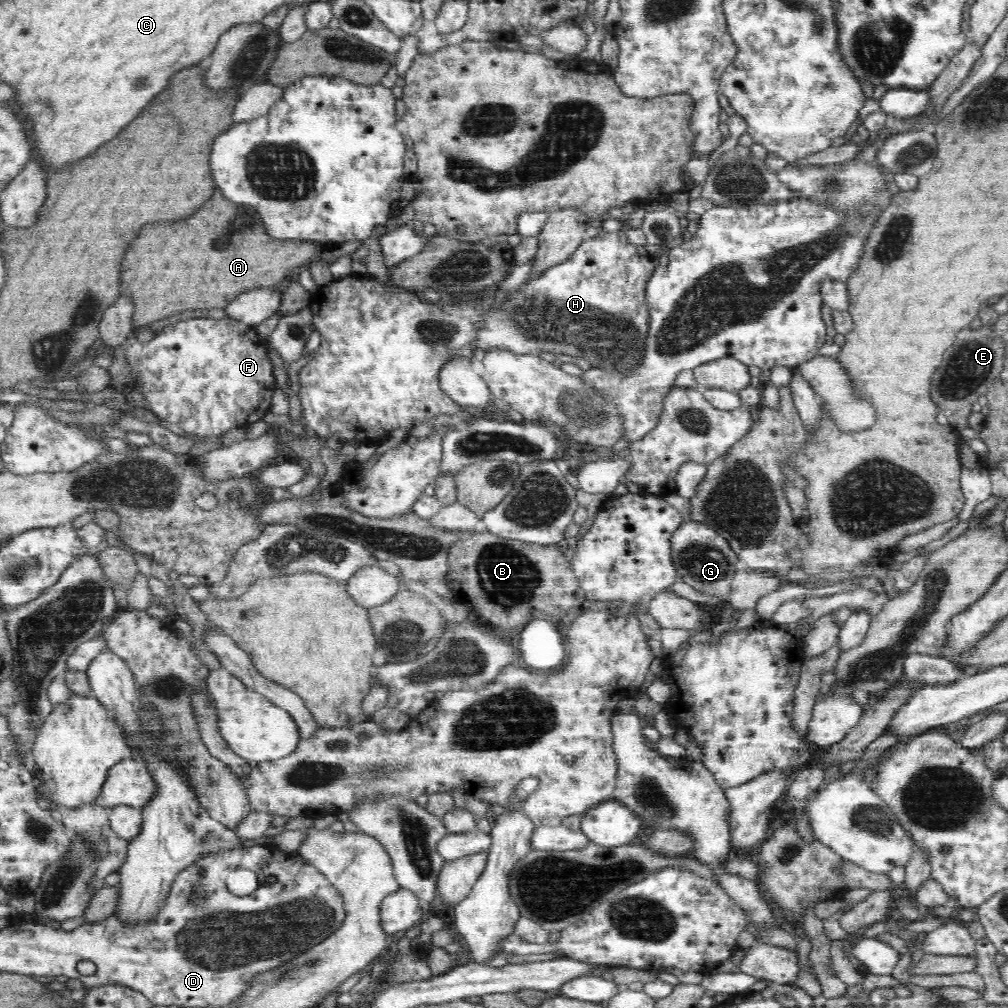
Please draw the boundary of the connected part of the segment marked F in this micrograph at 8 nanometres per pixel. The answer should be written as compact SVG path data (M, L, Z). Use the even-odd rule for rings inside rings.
M225 317L222 320L212 320L212 318L192 318L192 320L184 320L184 322L178 322L178 324L172 324L165 327L161 332L156 334L152 340L146 343L140 343L136 340L135 334L124 342L120 349L126 355L126 359L132 372L132 378L134 378L134 385L132 386L132 392L135 390L136 381L141 380L141 388L143 388L143 395L147 400L147 406L149 408L150 417L159 416L160 419L168 420L172 424L176 424L184 432L191 435L197 435L199 437L220 437L232 428L244 427L249 428L254 422L262 420L266 413L269 412L271 405L271 398L276 388L276 381L274 380L273 366L267 352L267 346L265 342L259 337L255 330L255 326L243 324L241 321Z

